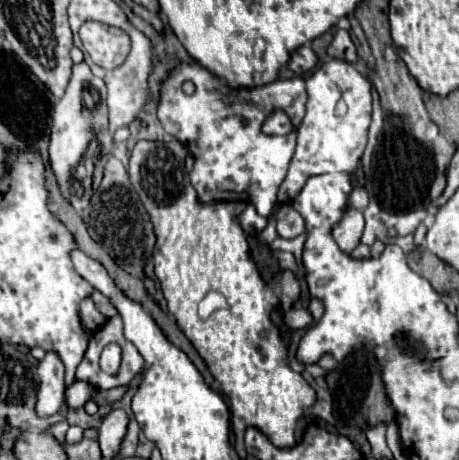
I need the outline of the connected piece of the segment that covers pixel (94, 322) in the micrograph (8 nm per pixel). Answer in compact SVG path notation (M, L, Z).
M84 299L84 303L80 303L80 321L84 329L100 329L106 319L98 313L92 299Z

